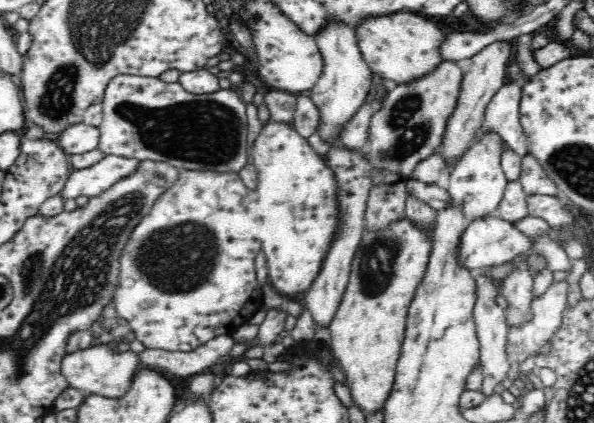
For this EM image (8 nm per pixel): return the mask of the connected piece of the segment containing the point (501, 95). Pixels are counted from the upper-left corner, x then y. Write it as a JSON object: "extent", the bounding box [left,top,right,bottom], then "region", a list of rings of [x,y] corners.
{"extent":[469,80,529,157],"region":[[[509,80],[498,90],[484,110],[484,120],[469,146],[486,133],[498,133],[504,147],[521,157],[529,152],[529,144],[520,122],[522,84]]]}

